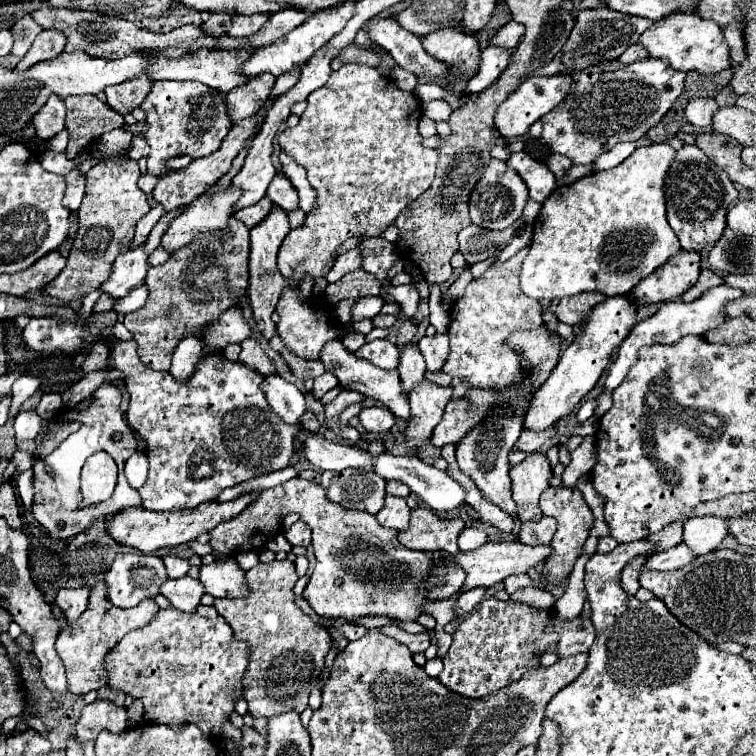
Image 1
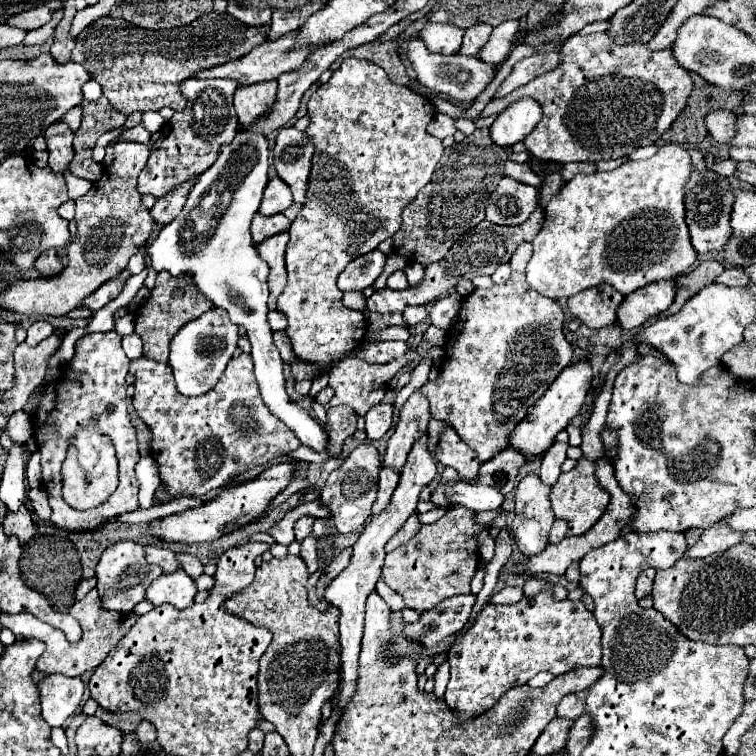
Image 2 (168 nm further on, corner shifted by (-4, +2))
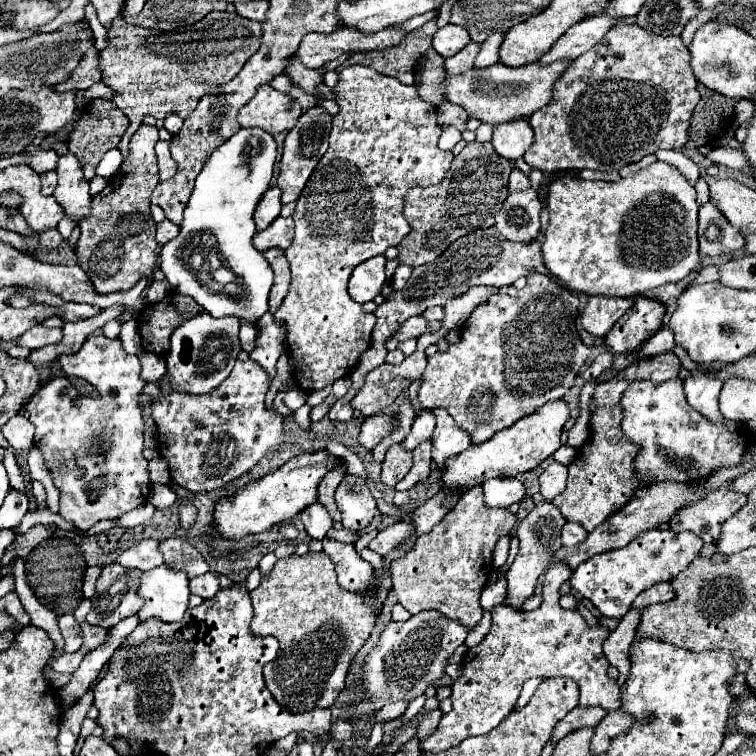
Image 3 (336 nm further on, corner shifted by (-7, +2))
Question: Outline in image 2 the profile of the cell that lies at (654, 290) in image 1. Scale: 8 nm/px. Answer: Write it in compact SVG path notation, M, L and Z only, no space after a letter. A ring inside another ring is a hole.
M675 280L653 282L629 296L617 308L617 322L621 330L633 330L647 320L665 312L675 298Z

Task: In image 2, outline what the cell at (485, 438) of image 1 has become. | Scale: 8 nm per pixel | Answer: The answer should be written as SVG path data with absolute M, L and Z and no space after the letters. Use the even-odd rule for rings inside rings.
M523 242L513 254L513 274L507 284L495 284L489 290L475 288L463 300L461 312L449 330L441 372L435 380L427 380L421 388L431 404L431 416L455 428L455 432L477 452L481 462L491 460L507 446L511 430L525 418L535 400L547 392L549 384L553 384L561 370L573 360L573 348L563 334L565 316L561 304L533 292L525 280L525 266L529 258L531 244Z

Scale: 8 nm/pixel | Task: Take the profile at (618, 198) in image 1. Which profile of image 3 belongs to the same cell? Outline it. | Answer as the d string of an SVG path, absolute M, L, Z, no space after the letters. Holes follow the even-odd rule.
M654 162L648 168L642 168L616 182L562 176L550 186L548 208L550 224L544 232L546 240L542 244L542 260L550 276L554 276L560 286L568 288L570 292L586 296L606 294L632 298L656 286L686 278L700 262L696 238L696 190L678 168L666 162Z

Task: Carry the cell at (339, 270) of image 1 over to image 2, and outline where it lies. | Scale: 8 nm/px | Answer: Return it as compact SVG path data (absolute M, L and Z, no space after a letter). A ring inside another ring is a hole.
M379 250L359 256L341 272L337 286L343 292L363 292L365 288L373 286L373 282L383 272L383 266L385 266L385 254Z

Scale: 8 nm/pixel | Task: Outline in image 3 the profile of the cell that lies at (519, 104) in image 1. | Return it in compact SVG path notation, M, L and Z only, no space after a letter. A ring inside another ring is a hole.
M516 118L512 122L494 126L492 146L506 160L516 160L518 156L522 156L530 148L532 140L534 140L532 126L528 124L526 118Z

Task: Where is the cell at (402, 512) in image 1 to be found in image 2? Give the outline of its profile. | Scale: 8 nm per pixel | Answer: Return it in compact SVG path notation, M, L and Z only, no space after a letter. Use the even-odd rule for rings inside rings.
M421 436L421 440L409 452L407 464L401 470L401 480L399 480L399 472L397 470L385 468L385 466L381 468L379 478L377 478L377 500L373 504L373 518L369 520L369 524L365 526L365 530L359 534L359 540L353 546L353 558L349 562L349 566L325 590L325 600L329 604L335 604L341 610L341 620L339 620L339 630L341 630L341 686L337 690L337 698L333 700L333 706L339 712L339 718L337 718L335 726L339 724L339 720L343 716L343 710L347 708L347 704L349 704L353 692L355 692L355 686L357 686L357 660L359 660L359 648L361 648L361 636L363 636L365 600L367 600L369 592L375 588L377 578L381 576L383 558L385 558L383 546L401 528L401 524L405 524L405 520L415 512L417 502L419 502L421 488L425 484L429 484L435 478L435 474L437 474L435 458L425 448L425 440L427 438Z

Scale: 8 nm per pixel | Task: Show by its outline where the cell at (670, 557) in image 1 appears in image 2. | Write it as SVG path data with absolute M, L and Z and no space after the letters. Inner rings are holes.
M723 518L721 522L717 522L715 526L711 526L709 530L705 530L701 534L697 544L685 552L685 558L705 558L705 556L711 556L717 552L725 552L725 550L733 548L735 544L739 544L743 540L743 536L745 536L745 532L731 530L727 518Z

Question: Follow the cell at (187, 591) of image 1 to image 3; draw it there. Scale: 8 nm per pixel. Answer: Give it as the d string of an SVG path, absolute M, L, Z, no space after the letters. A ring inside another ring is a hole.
M166 564L144 572L138 590L144 598L144 606L138 610L140 620L156 616L164 622L178 622L188 610L188 576Z

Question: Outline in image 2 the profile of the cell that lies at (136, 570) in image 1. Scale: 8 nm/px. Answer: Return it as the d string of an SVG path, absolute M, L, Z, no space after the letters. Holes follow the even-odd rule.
M123 540L109 546L97 564L97 592L101 596L101 606L113 612L131 612L137 602L145 600L145 590L161 574L161 568L147 564L145 550L141 544L133 540Z

